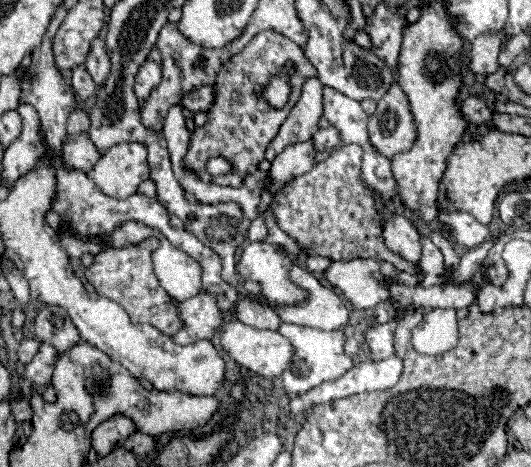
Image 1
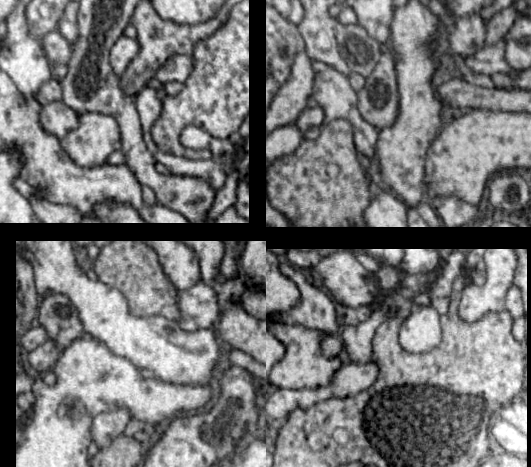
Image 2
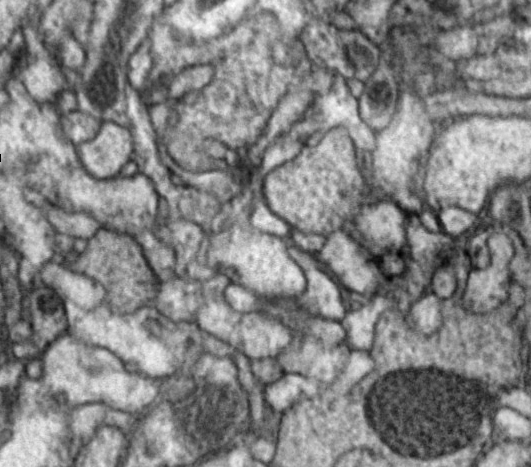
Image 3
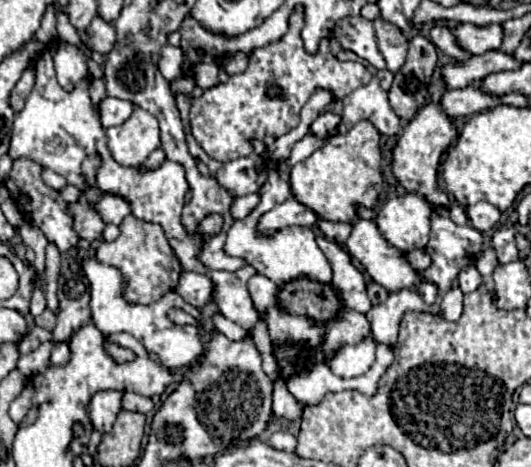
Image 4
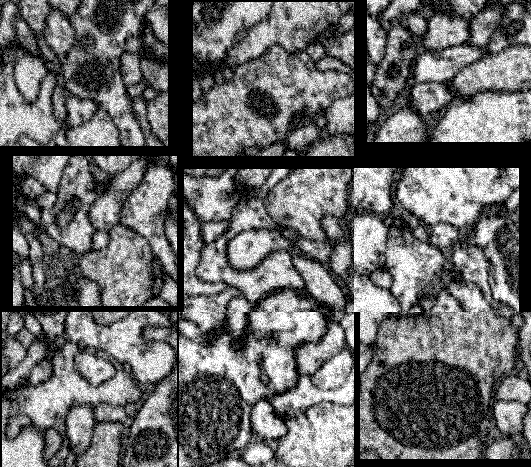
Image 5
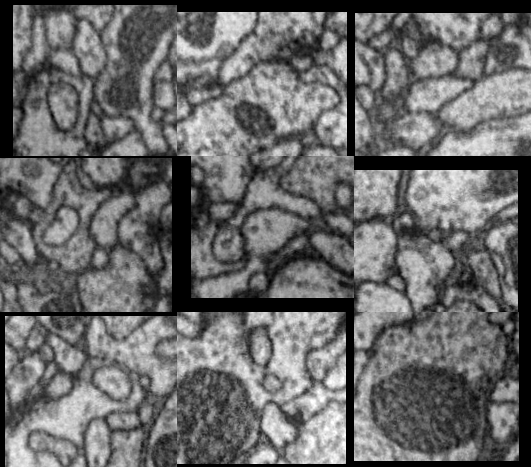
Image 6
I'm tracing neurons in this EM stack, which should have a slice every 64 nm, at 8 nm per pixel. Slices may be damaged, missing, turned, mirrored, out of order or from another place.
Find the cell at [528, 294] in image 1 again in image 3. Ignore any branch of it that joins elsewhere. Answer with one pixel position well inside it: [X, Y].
[517, 299]

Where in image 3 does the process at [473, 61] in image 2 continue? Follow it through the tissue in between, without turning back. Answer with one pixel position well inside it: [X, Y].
[483, 69]

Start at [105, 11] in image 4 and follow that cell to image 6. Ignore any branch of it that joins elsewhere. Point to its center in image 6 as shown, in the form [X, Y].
[100, 15]

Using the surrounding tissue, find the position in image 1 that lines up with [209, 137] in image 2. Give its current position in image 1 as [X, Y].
[235, 165]

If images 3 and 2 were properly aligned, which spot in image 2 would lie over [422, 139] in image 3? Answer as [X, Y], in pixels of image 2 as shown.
[421, 132]

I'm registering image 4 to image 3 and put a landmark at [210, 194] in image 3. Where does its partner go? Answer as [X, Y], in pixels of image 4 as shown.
[238, 183]

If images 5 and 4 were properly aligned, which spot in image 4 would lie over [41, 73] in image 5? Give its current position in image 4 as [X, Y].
[81, 69]

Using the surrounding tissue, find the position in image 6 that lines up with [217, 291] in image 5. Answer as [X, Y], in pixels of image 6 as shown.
[239, 269]

